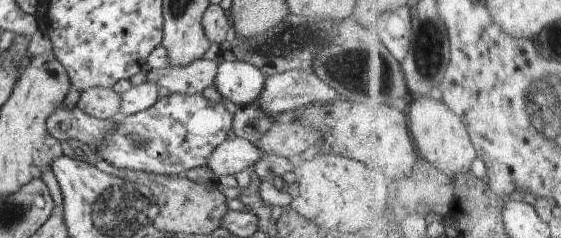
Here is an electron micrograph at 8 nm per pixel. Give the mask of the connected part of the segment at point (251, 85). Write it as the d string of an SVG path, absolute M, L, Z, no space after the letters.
M224 61L218 65L214 84L219 94L238 107L251 105L263 92L261 70L245 61Z

